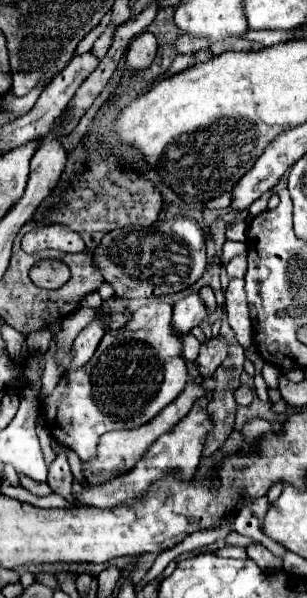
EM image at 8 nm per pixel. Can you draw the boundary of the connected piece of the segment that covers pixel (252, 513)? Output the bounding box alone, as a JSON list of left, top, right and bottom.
[234,496,286,558]

